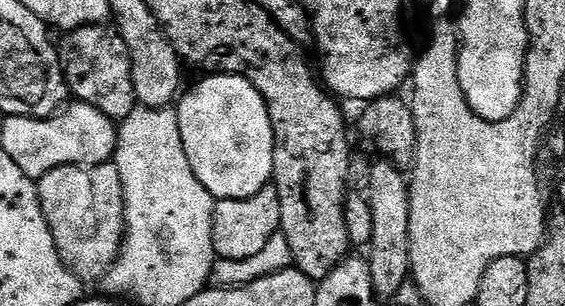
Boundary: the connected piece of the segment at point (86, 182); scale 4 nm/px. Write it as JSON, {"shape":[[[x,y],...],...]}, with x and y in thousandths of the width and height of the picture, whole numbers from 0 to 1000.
{"shape":[[[202,533],[173,536],[163,549],[108,542],[67,578],[73,686],[87,725],[94,791],[108,830],[108,856],[149,922],[175,922],[204,866],[216,817],[223,712],[218,686],[214,569]]]}

